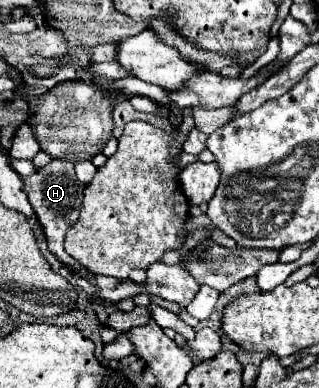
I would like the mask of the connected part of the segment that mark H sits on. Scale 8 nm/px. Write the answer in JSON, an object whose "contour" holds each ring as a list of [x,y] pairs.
{"contour":[[[52,160],[50,164],[38,168],[34,174],[22,178],[22,182],[24,182],[22,190],[28,194],[28,200],[36,212],[42,228],[44,228],[44,236],[48,240],[48,250],[62,264],[66,264],[70,268],[82,268],[64,250],[64,234],[78,220],[78,212],[80,212],[80,204],[82,204],[82,192],[84,192],[84,184],[74,174],[74,164],[66,162],[66,160]]]}

